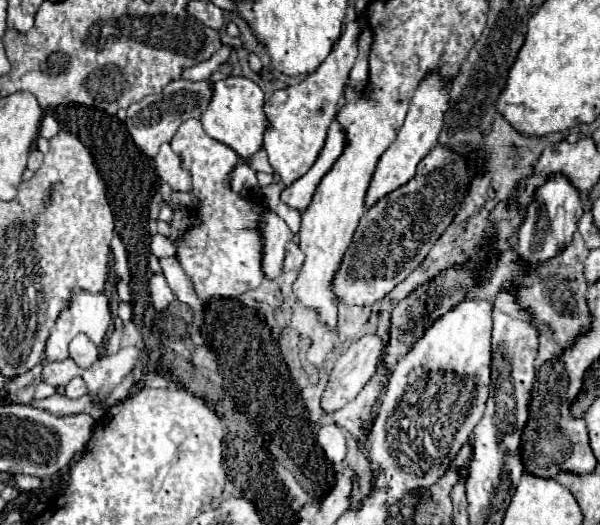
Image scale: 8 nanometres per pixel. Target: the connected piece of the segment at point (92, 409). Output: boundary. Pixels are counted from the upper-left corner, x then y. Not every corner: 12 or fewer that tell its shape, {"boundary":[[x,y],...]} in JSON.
{"boundary":[[52,395],[30,405],[44,407],[54,415],[84,411],[94,419],[104,415],[106,403],[94,405],[88,395],[68,399]]}

